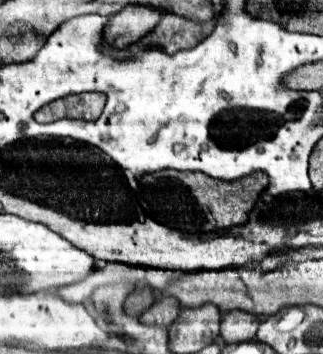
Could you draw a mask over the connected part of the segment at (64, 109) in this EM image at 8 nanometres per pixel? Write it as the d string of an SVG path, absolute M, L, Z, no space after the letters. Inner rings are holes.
M86 92L86 94L74 94L60 100L54 100L42 110L34 114L36 122L54 122L60 118L80 118L80 120L96 120L104 110L104 96Z

